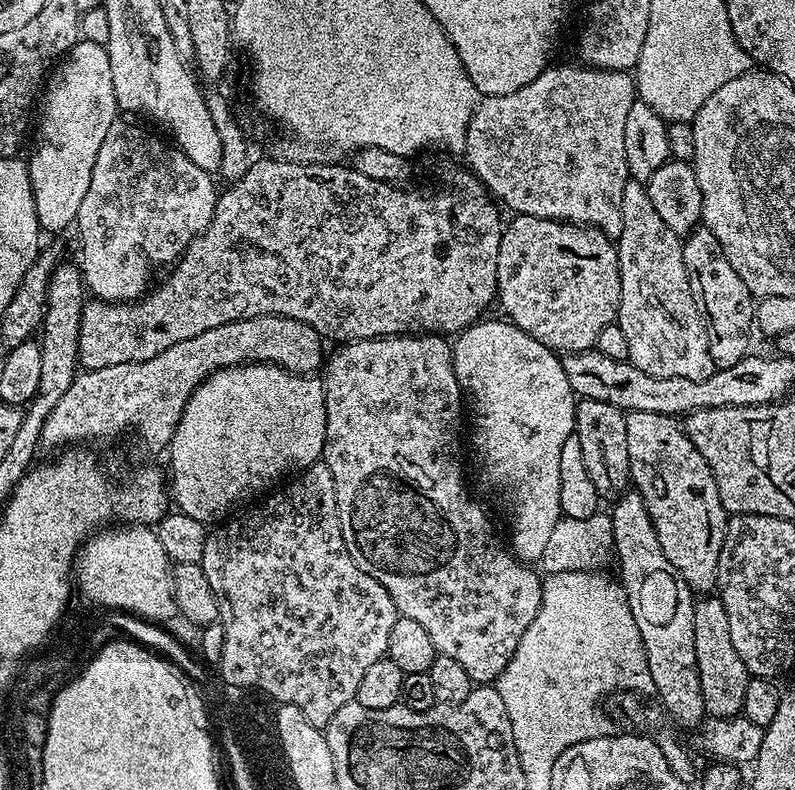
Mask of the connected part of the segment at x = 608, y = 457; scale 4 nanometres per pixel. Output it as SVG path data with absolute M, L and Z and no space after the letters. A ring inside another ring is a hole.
M581 399L576 406L576 426L574 434L582 445L582 458L586 462L586 471L594 481L594 490L598 490L601 501L615 502L629 491L630 454L626 450L626 414L610 402L594 402Z

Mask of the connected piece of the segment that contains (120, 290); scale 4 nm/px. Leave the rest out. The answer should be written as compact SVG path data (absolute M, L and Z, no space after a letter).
M118 118L98 149L94 174L90 174L90 187L86 189L86 198L82 198L82 206L78 206L74 225L75 231L80 231L80 252L84 255L78 260L84 287L97 300L127 302L140 299L153 283L152 271L163 264L175 265L193 238L208 229L216 212L217 181L191 161L180 147L165 140Z

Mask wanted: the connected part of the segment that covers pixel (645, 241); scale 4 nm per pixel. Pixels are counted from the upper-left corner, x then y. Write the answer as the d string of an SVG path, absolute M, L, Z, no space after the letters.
M629 179L628 185L624 187L620 209L622 210L622 234L618 237L618 243L616 244L618 270L620 271L620 309L616 312L615 323L619 324L622 334L626 334L628 360L634 366L638 366L638 370L646 370L646 374L654 374L662 378L694 378L695 380L710 378L710 374L714 374L717 367L716 363L710 358L708 325L704 322L704 313L696 295L694 282L689 278L688 271L686 270L684 245L681 237L676 236L674 230L670 230L670 226L666 226L666 222L662 222L662 217L658 215L658 210L654 210L654 206L650 203L650 194L647 187L639 180Z

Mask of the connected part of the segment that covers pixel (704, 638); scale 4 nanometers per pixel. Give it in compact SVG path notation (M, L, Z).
M708 594L695 601L694 610L694 654L698 654L698 674L702 682L702 698L704 710L709 717L717 720L729 720L732 716L741 715L744 711L746 686L749 674L742 658L738 658L738 650L734 650L734 641L730 639L730 621L726 614L726 606L722 606L719 595Z

